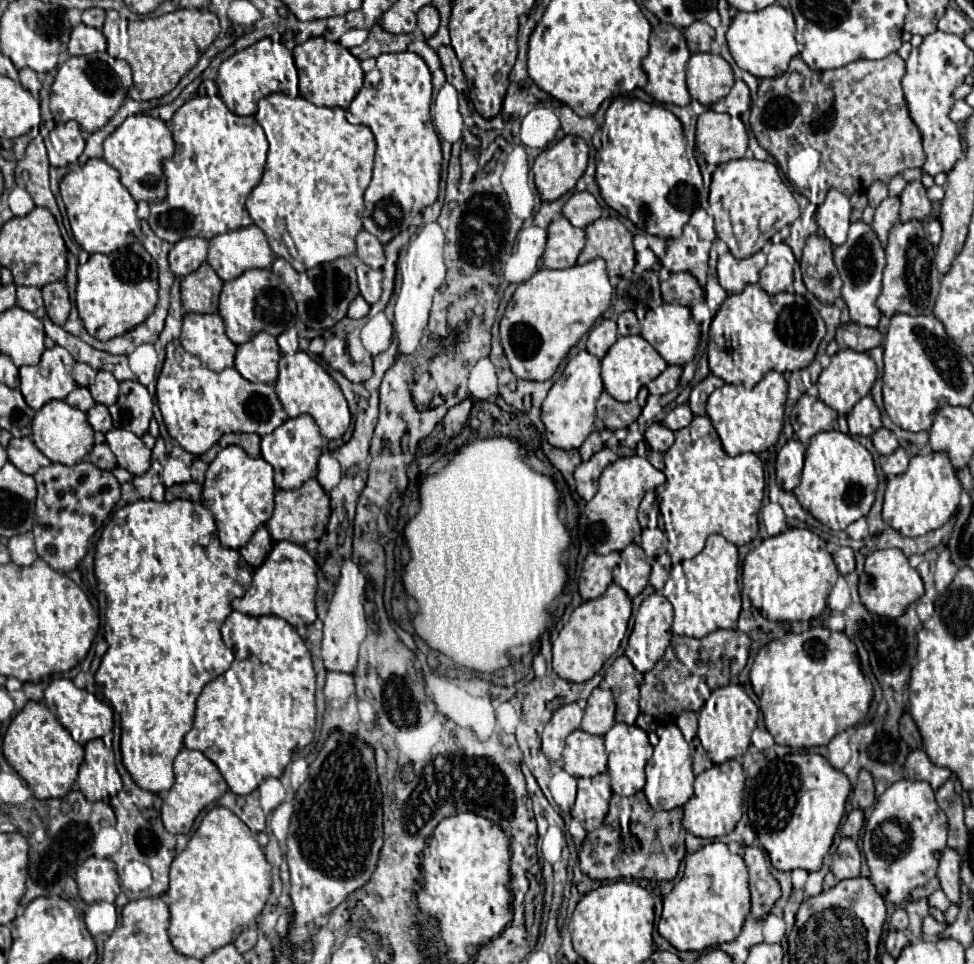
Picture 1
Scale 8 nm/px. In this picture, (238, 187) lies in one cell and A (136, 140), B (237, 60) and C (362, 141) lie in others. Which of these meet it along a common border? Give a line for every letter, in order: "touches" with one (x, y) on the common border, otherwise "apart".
A: touches (162, 165)
B: touches (230, 110)
C: touches (263, 169)

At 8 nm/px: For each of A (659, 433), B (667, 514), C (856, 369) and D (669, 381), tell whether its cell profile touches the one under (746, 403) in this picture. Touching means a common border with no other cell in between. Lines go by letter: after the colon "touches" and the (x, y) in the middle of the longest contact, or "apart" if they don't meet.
A: apart
B: touches (722, 444)
C: apart
D: apart

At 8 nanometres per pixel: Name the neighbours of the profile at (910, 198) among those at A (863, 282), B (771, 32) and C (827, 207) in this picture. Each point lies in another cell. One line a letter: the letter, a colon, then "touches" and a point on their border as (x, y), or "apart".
A: apart
B: apart
C: apart

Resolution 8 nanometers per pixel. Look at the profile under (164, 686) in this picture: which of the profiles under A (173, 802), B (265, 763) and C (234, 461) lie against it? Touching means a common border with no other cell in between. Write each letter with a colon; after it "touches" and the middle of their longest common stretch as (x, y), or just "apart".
A: touches (173, 770)
B: touches (211, 679)
C: touches (216, 527)

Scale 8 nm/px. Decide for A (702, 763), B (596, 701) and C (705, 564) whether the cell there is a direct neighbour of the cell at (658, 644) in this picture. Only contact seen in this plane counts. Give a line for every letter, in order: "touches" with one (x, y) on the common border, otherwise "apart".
A: apart
B: apart
C: touches (672, 609)

